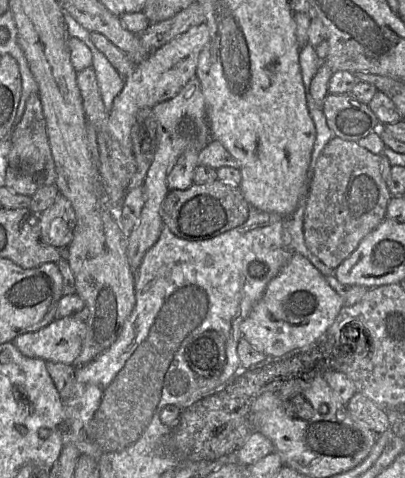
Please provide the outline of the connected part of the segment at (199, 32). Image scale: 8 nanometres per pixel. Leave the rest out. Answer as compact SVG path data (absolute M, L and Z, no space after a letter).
M205 23L193 26L136 63L132 74L125 78L122 91L115 97L109 115L109 134L123 149L132 150L131 130L139 111L152 109L158 103L172 99L196 75L199 55L209 40L210 33Z

